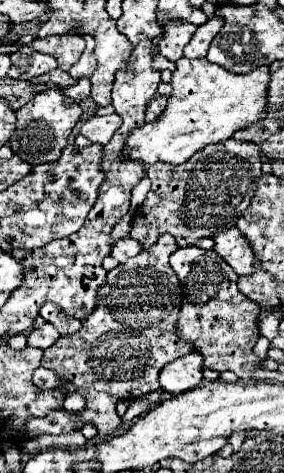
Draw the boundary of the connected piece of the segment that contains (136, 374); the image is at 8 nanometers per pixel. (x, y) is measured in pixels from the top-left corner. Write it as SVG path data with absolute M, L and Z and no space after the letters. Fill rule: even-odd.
M162 234L154 246L128 258L124 266L118 264L112 268L98 290L96 308L82 320L82 328L76 334L60 336L54 346L44 350L42 366L74 382L86 398L86 410L78 414L54 410L46 418L32 418L30 426L26 426L28 434L68 434L92 422L100 436L112 436L122 426L116 414L116 402L156 392L160 388L158 374L162 368L174 358L196 350L192 342L176 334L182 296L180 282L168 264L174 250L178 250L176 238ZM74 418L82 426L74 426Z

